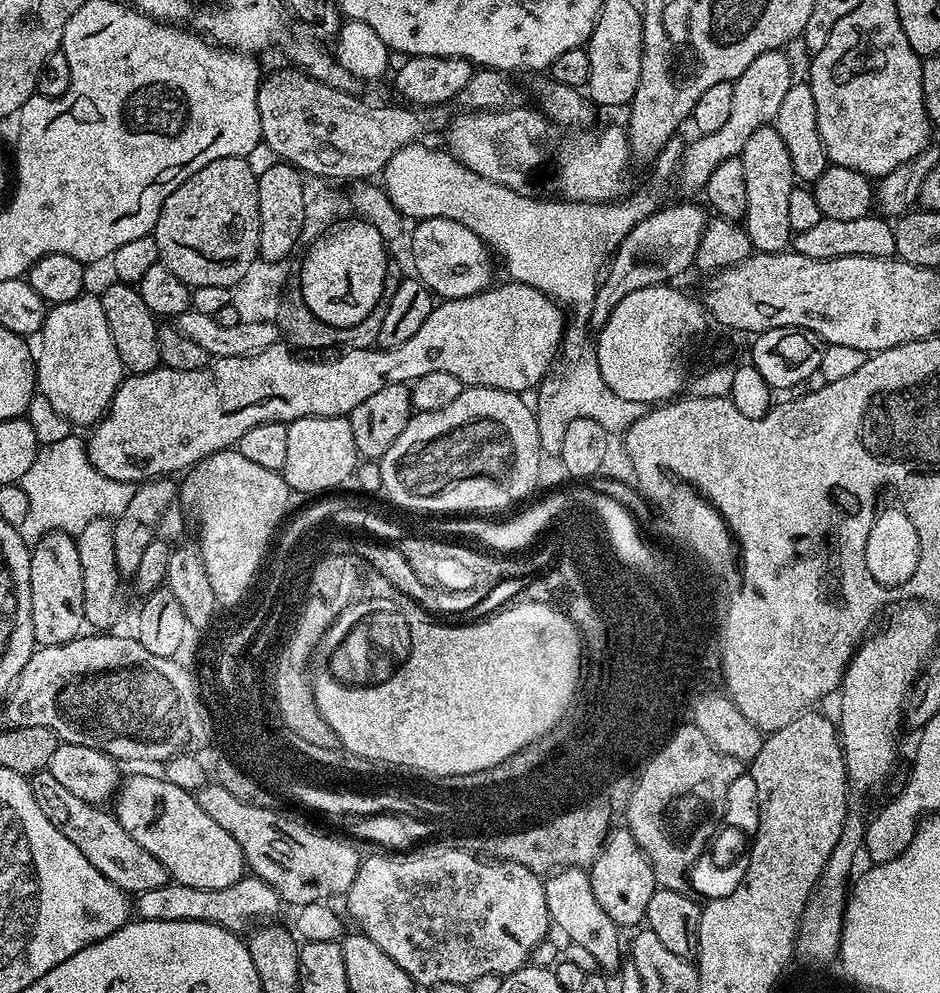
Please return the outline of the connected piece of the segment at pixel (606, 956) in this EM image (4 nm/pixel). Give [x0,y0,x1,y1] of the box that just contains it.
[544,868,622,974]

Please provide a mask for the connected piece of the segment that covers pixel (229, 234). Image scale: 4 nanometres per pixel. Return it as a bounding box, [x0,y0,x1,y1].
[154,156,260,288]

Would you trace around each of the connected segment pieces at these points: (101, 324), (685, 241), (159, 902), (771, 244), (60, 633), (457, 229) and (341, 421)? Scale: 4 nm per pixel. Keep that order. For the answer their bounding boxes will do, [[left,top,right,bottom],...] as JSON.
[[34,294,126,426],[588,204,709,330],[134,874,282,934],[740,126,798,252],[30,532,85,646],[411,218,493,300],[282,416,357,493]]

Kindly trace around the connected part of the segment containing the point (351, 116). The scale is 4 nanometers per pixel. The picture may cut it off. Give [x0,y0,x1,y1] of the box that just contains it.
[256,66,454,182]

